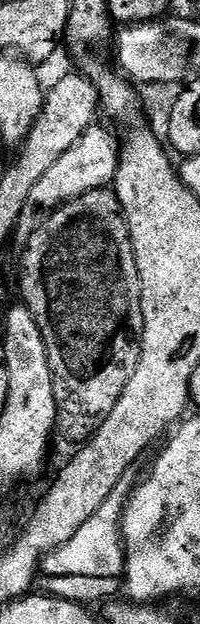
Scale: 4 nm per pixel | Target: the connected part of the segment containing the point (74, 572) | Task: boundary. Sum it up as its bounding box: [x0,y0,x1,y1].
[41,469,138,578]

